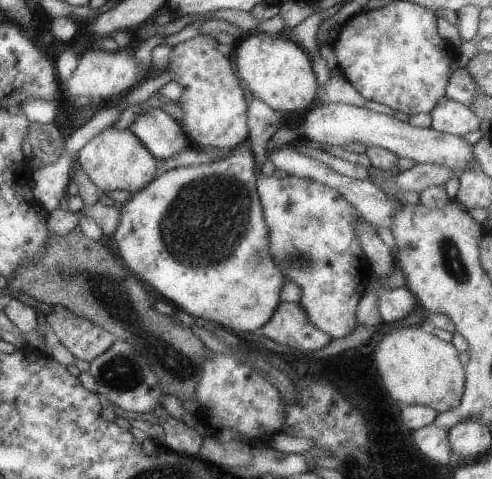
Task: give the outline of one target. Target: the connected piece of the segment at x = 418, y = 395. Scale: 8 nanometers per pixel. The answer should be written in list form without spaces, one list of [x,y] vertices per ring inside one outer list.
[[[419,327],[390,329],[387,334],[381,336],[381,340],[377,342],[373,356],[371,356],[388,397],[392,401],[401,402],[401,404],[428,406],[436,413],[442,413],[459,406],[465,386],[465,372],[464,366],[457,359],[459,352],[451,342],[442,341],[431,333],[423,332]]]

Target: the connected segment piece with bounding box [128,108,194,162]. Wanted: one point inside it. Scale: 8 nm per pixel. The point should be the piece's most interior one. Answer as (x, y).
(162, 136)

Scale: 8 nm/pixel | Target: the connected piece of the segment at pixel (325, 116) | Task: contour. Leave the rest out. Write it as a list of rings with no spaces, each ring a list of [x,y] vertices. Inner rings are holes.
[[[315,102],[300,124],[303,138],[319,144],[343,144],[361,142],[366,146],[384,148],[398,157],[413,160],[415,163],[441,164],[449,170],[463,172],[474,159],[473,145],[463,138],[440,133],[431,127],[415,127],[389,115],[375,113],[365,107],[357,107],[341,102]]]

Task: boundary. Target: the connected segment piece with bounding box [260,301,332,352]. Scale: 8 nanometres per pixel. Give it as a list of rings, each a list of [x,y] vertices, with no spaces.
[[[280,301],[273,310],[269,322],[266,322],[260,332],[273,342],[279,342],[283,346],[296,348],[301,352],[313,352],[327,345],[332,339],[317,330],[305,316],[299,303]]]

